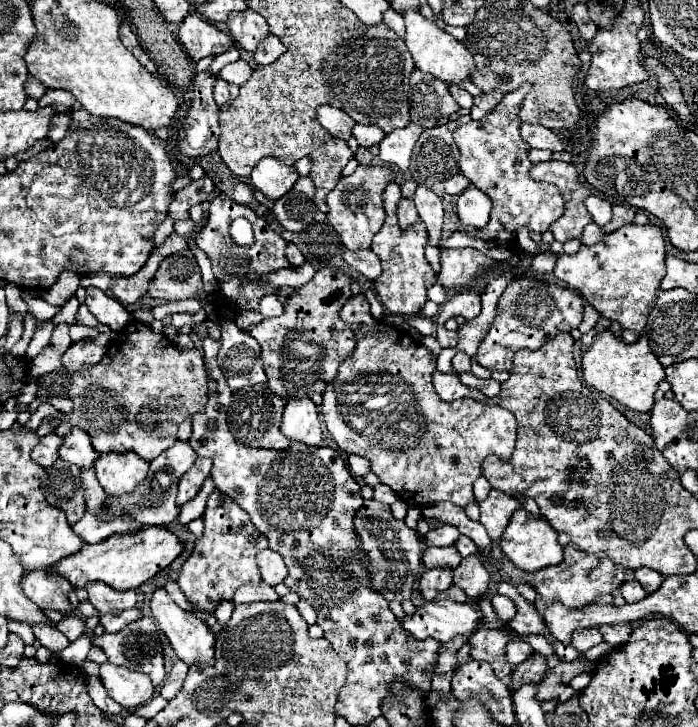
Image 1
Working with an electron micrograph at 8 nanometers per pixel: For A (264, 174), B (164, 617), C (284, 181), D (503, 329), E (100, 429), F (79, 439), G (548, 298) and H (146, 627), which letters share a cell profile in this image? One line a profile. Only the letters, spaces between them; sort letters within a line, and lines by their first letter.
A C
B
D G
E
F
H

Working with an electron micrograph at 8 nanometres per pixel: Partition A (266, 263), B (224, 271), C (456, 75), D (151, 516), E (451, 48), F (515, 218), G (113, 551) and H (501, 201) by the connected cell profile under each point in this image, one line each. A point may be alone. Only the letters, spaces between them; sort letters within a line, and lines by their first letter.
A B
C E
D
F H
G

